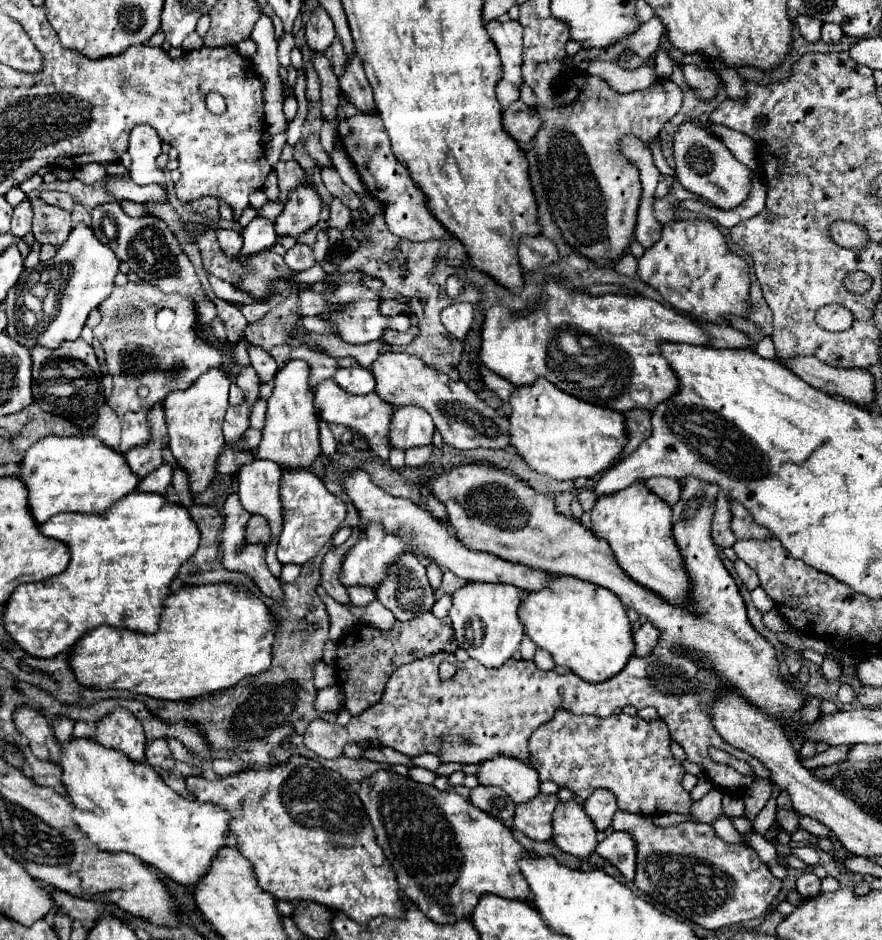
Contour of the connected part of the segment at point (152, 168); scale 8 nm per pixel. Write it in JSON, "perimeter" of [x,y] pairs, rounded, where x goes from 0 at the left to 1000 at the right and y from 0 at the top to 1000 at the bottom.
{"perimeter":[[[154,134],[147,140],[145,164],[150,166],[147,187],[154,196],[186,196],[186,183],[177,177],[177,166],[181,164],[184,149],[177,145],[175,136]]]}

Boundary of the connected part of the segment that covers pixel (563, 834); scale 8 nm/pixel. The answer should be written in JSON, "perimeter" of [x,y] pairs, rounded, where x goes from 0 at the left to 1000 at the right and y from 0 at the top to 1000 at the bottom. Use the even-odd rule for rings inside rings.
{"perimeter":[[[635,853],[628,862],[626,879],[626,894],[637,906],[644,906],[655,913],[664,913],[673,906],[678,898],[676,879],[655,853]]]}

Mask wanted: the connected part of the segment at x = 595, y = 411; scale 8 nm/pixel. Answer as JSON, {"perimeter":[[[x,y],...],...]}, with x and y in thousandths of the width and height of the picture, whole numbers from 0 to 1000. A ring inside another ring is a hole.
{"perimeter":[[[619,402],[585,411],[578,421],[578,432],[578,470],[585,483],[592,485],[605,502],[628,511],[671,509],[676,502],[696,494],[710,472],[707,443],[703,438],[653,426],[653,421],[637,417]]]}

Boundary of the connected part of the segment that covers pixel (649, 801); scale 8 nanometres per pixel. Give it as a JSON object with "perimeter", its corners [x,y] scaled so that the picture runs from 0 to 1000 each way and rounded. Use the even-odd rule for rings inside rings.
{"perimeter":[[[633,753],[626,766],[608,774],[599,787],[601,813],[610,819],[612,830],[626,830],[635,838],[646,838],[653,847],[667,849],[676,838],[689,838],[701,849],[701,860],[710,864],[723,864],[732,868],[769,864],[780,866],[785,860],[782,845],[773,838],[776,817],[769,815],[769,809],[760,800],[760,781],[751,766],[732,767],[721,762],[694,760],[689,764],[676,762],[655,762],[639,753]]]}

